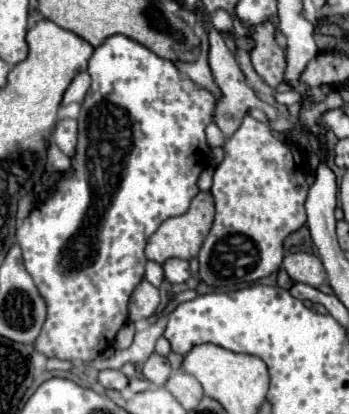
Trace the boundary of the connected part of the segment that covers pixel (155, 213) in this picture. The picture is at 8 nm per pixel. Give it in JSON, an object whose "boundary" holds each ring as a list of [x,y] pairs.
{"boundary":[[[110,36],[98,46],[88,72],[92,86],[78,116],[74,172],[62,174],[58,184],[50,188],[48,200],[36,206],[16,232],[24,266],[48,304],[48,316],[34,348],[48,358],[70,362],[96,360],[128,322],[130,294],[144,278],[146,240],[164,220],[184,214],[198,194],[196,180],[210,160],[204,128],[214,116],[214,96],[208,90],[182,78],[170,60],[148,52],[126,36]]]}

